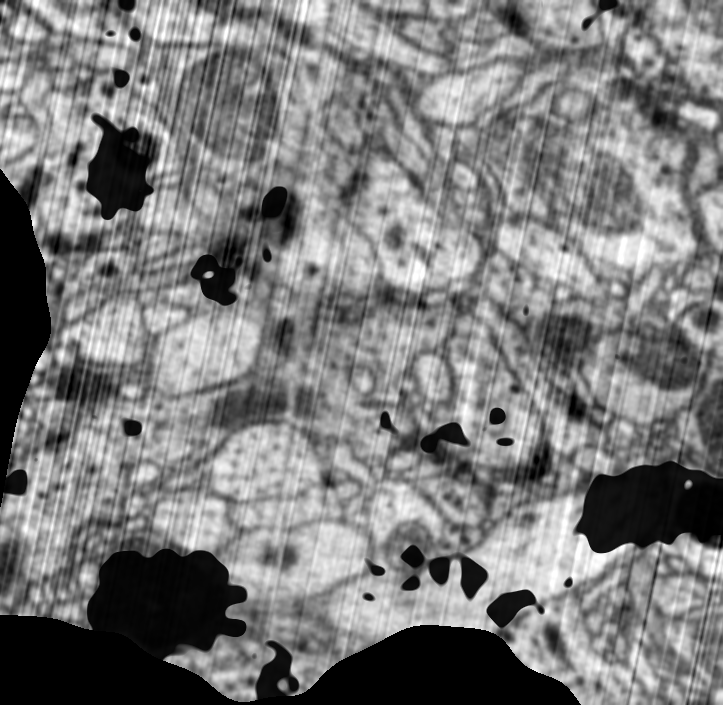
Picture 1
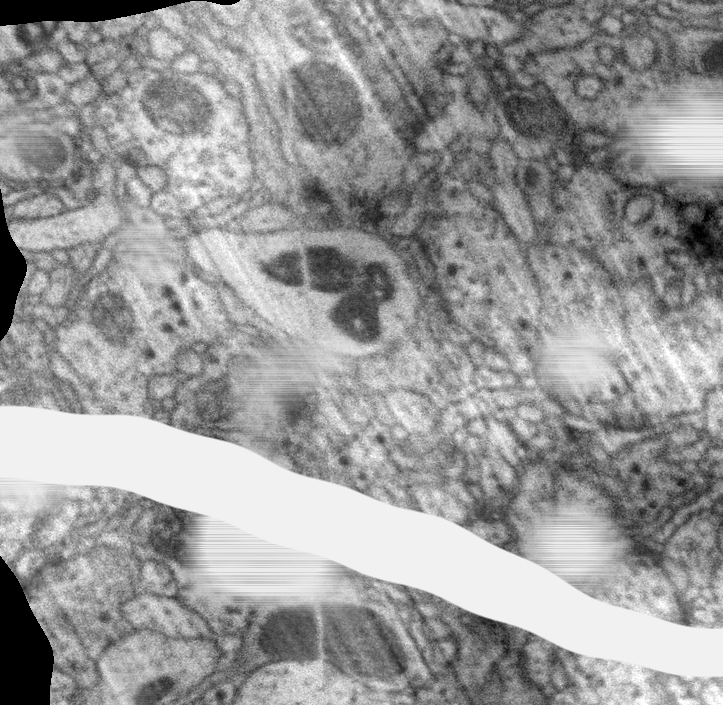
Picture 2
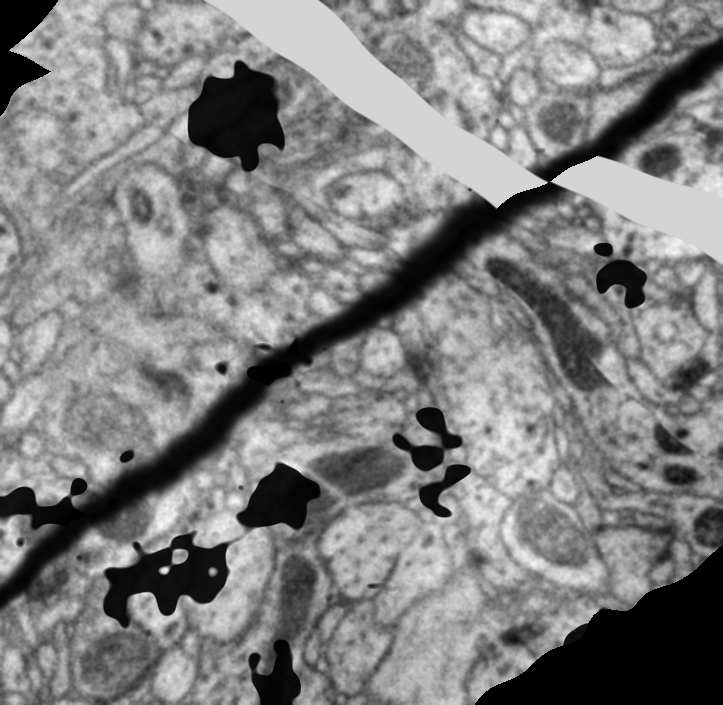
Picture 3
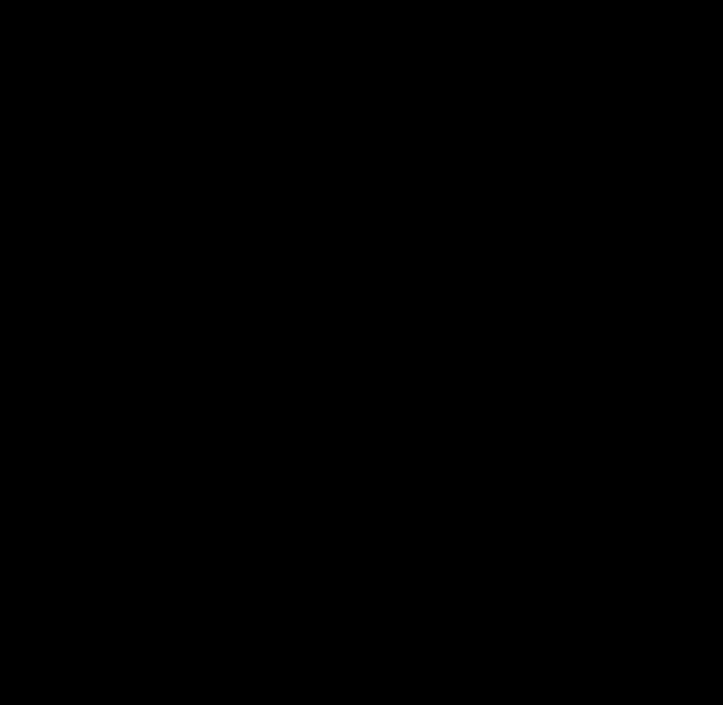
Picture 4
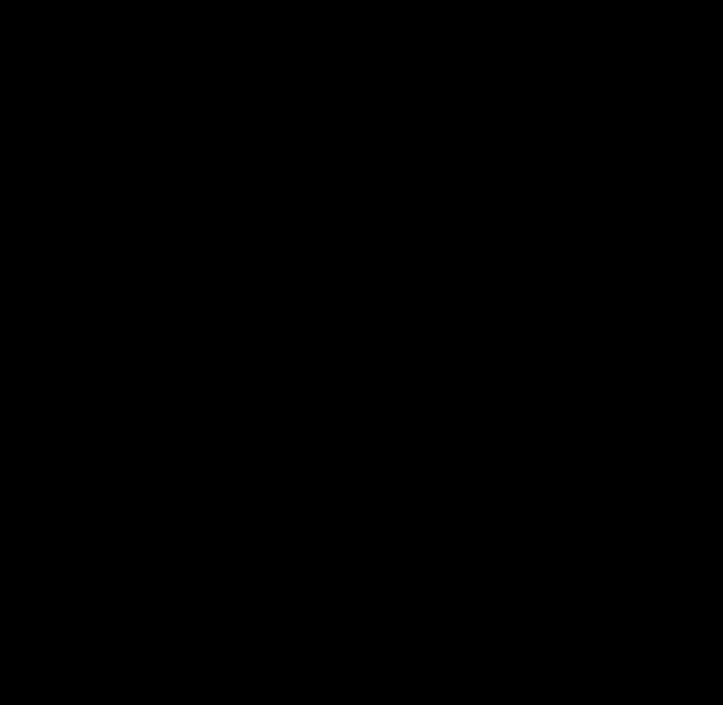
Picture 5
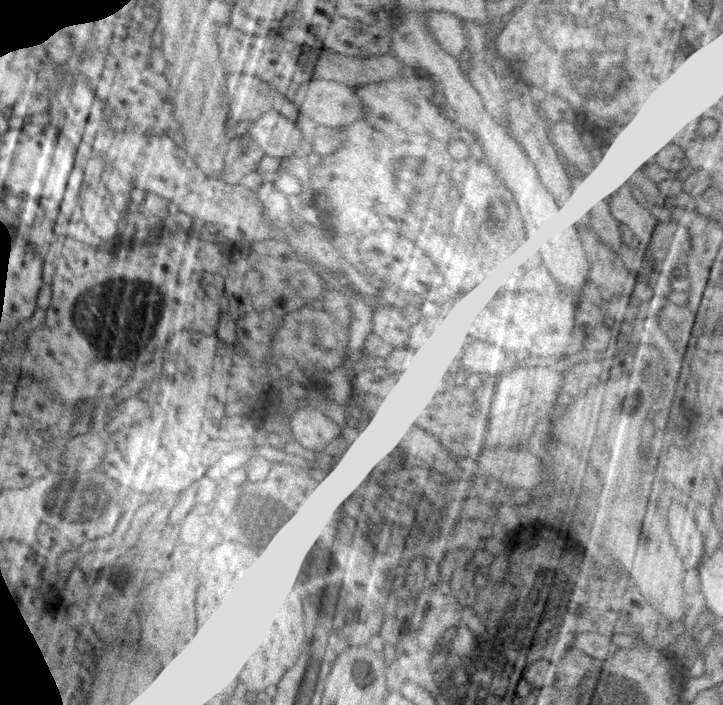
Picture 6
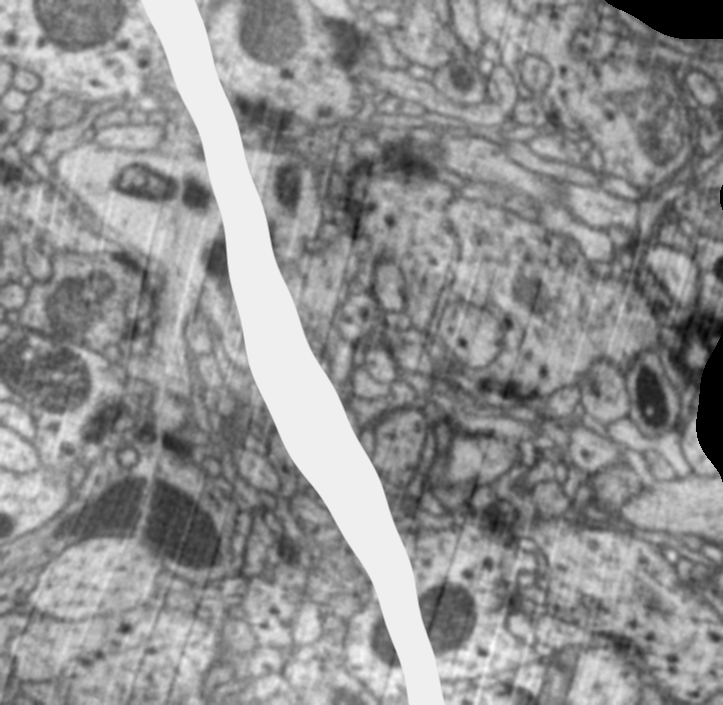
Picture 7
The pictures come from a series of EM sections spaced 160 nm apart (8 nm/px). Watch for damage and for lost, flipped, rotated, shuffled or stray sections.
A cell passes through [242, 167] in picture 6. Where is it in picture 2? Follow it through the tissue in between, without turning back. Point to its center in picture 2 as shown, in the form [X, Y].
[692, 545]

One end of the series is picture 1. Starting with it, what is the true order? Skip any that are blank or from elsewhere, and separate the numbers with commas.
1, 3, 6, 7, 2

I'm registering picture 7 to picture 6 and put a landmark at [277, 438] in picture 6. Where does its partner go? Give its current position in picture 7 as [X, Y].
[262, 511]

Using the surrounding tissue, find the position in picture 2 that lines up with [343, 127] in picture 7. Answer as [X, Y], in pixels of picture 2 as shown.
[415, 189]

